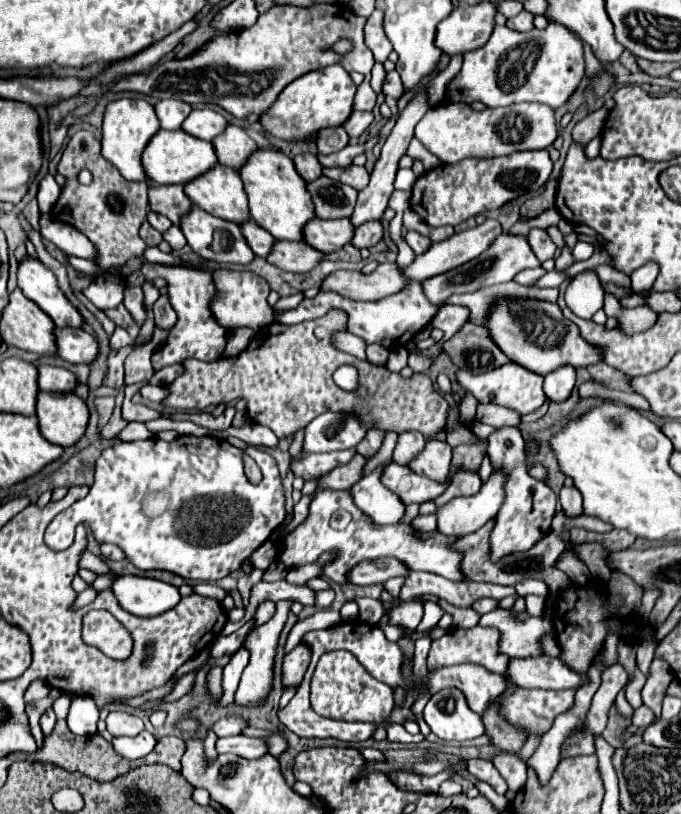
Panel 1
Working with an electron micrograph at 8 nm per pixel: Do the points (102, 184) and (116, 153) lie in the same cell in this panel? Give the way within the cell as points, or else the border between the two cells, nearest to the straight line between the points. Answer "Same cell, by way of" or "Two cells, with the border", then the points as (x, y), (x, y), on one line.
Two cells, with the border (99, 136), (101, 139), (102, 156), (108, 162), (114, 164), (126, 180), (130, 182), (144, 181), (149, 185)

